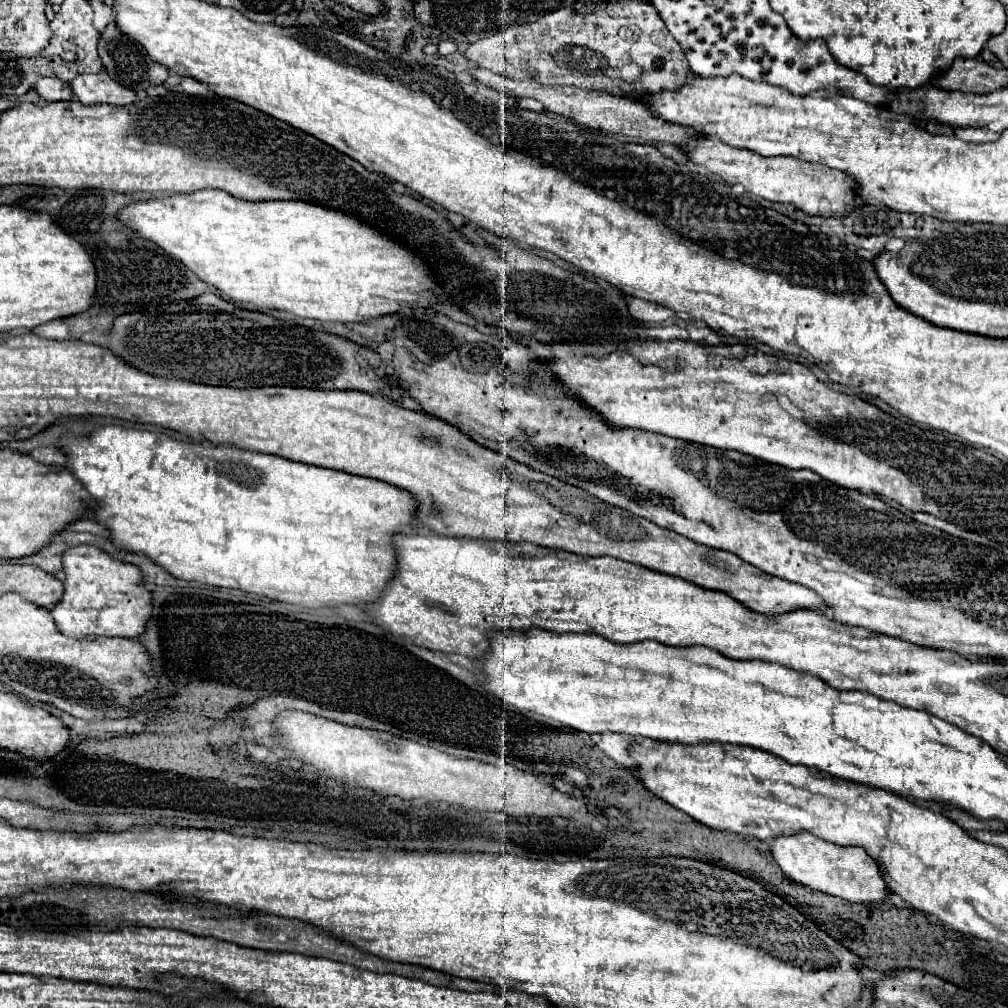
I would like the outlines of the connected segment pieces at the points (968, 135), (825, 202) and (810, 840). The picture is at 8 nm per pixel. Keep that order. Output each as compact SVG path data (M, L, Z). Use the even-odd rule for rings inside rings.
M965 127L963 129L963 139L971 141L971 143L989 143L989 141L997 141L1001 133L991 133L985 129L973 129L973 127Z
M707 137L697 139L695 147L683 149L687 157L721 175L727 183L741 183L745 191L759 195L767 201L785 203L801 209L807 215L819 215L819 217L847 217L851 211L857 209L857 201L861 199L857 195L857 181L849 179L843 171L825 167L821 163L807 163L793 157L761 157L749 149L731 147L727 143L721 143L719 139Z
M799 833L793 837L777 837L773 843L773 857L789 879L813 891L823 891L849 903L867 905L879 905L891 897L891 891L883 881L875 859L861 847L839 847L829 841L815 839L813 835Z

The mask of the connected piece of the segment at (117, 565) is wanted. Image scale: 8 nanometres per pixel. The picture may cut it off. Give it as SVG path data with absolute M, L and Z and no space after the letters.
M77 545L63 555L65 593L63 599L51 609L59 631L73 639L91 637L129 637L145 633L145 623L153 611L151 591L145 587L141 571L131 565L113 559L105 551L93 545Z

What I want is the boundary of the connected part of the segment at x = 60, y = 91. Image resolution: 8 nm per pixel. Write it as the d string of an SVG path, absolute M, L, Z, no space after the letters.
M41 77L35 85L35 91L45 101L69 101L69 99L73 99L71 87L65 81L53 79L53 77Z

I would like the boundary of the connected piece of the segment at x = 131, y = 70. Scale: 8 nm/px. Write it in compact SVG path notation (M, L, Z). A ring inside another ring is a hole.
M111 21L101 39L99 39L99 55L101 55L101 61L103 61L103 67L107 69L109 77L119 81L123 87L129 87L133 91L143 91L147 89L149 85L161 85L165 79L167 79L167 67L159 65L157 61L153 61L147 51L133 39L129 39L125 33L121 33L115 25L115 21Z

